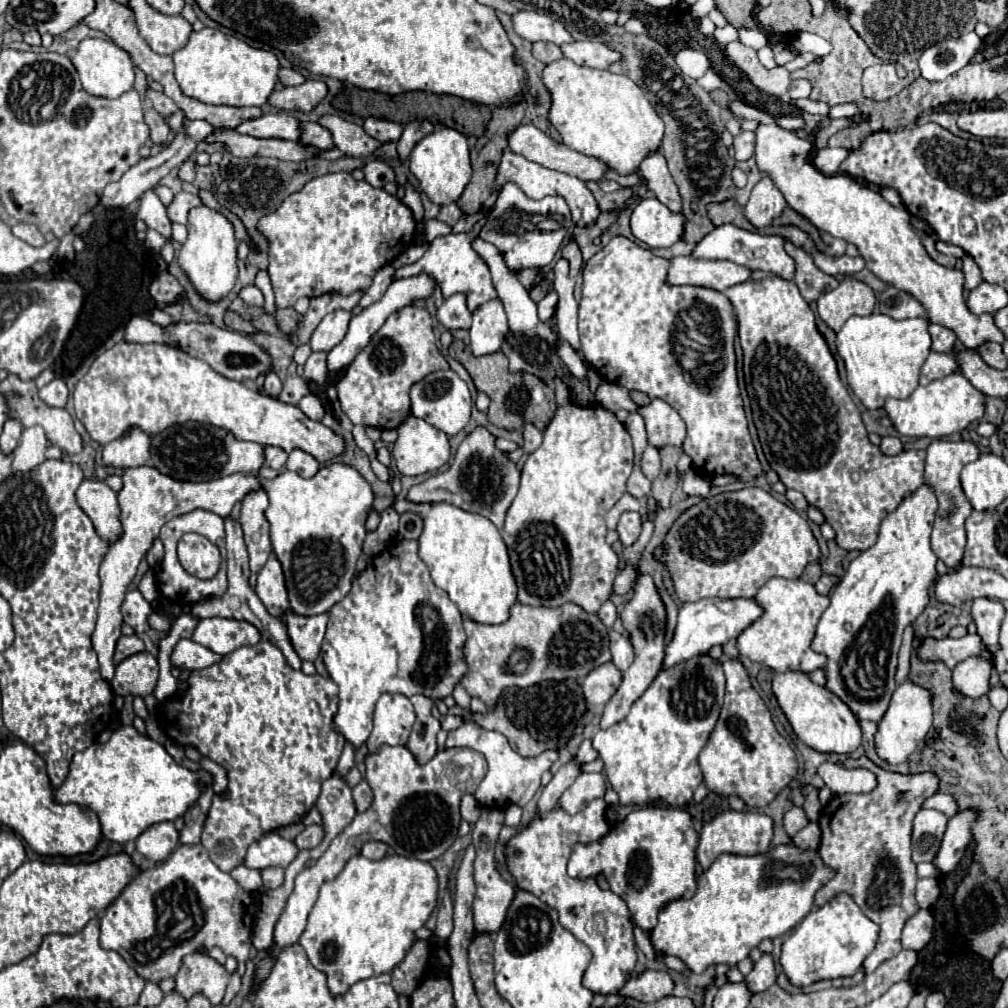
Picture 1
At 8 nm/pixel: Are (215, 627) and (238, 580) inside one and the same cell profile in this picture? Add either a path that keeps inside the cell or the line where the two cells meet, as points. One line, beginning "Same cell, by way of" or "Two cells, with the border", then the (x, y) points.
Two cells, with the border (199, 619), (222, 617), (248, 621), (249, 623), (255, 625), (257, 629), (259, 629), (259, 631), (261, 632), (262, 640)

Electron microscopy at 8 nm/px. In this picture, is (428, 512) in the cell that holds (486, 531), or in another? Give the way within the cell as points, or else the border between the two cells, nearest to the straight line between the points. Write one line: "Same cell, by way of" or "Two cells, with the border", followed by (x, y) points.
Same cell, by way of (467, 520)

